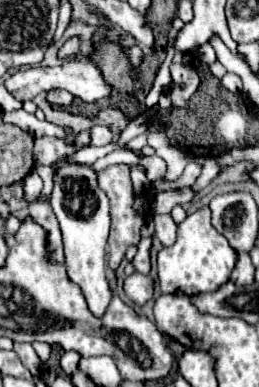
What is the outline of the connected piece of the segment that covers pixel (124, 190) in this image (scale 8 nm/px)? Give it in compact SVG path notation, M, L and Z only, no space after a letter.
M116 164L116 166L108 166L102 172L98 172L98 186L106 192L106 196L110 198L110 216L112 216L112 230L110 230L110 238L108 238L108 268L116 270L118 264L124 258L124 252L128 250L128 246L136 246L140 242L140 230L144 226L144 220L148 214L138 214L138 210L134 210L134 202L138 198L132 180L130 180L130 168L126 164Z

